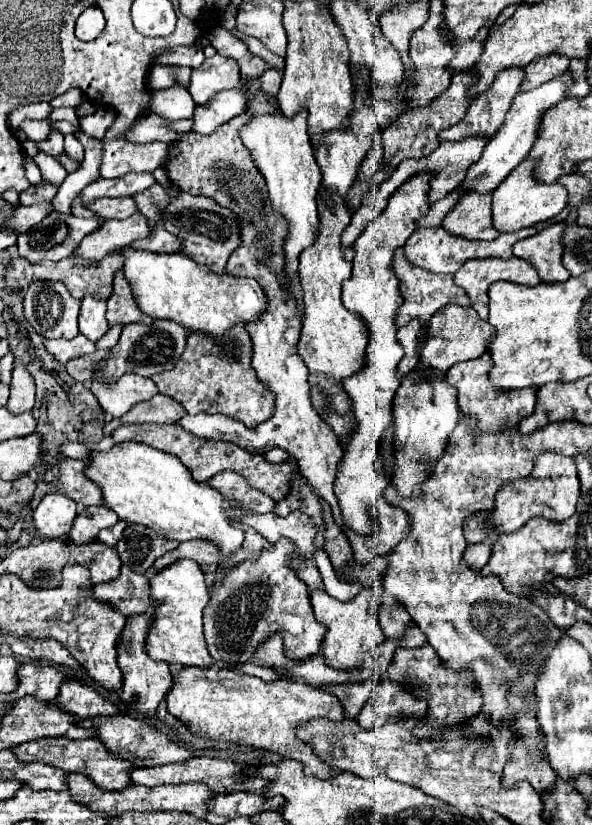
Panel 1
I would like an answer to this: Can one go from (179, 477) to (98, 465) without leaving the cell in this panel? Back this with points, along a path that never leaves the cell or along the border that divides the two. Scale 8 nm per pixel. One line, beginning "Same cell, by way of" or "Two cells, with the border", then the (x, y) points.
Same cell, by way of (139, 474)

